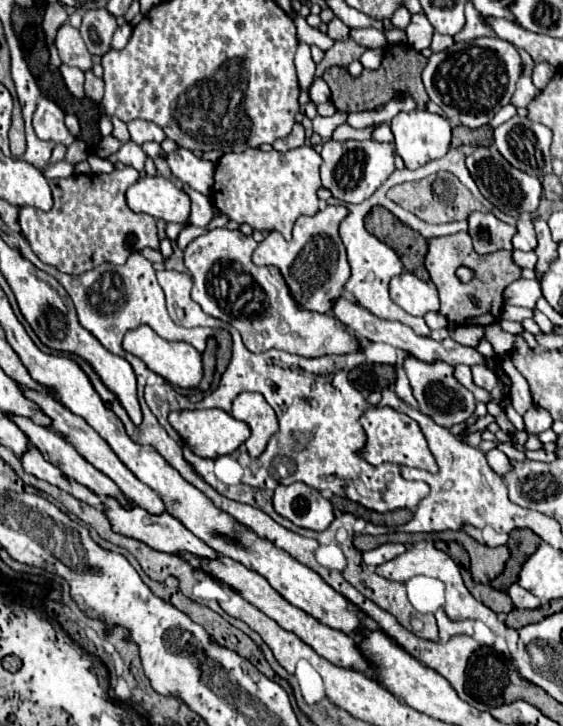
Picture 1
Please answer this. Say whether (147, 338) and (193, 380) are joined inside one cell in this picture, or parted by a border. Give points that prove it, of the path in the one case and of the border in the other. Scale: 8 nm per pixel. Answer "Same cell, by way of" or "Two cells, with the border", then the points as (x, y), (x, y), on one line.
Same cell, by way of (169, 356)

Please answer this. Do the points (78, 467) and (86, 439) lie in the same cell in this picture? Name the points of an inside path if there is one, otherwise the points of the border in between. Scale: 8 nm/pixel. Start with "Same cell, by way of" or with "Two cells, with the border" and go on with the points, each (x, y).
Two cells, with the border (50, 428), (61, 435), (67, 443), (71, 443), (93, 467), (96, 467), (115, 483)

